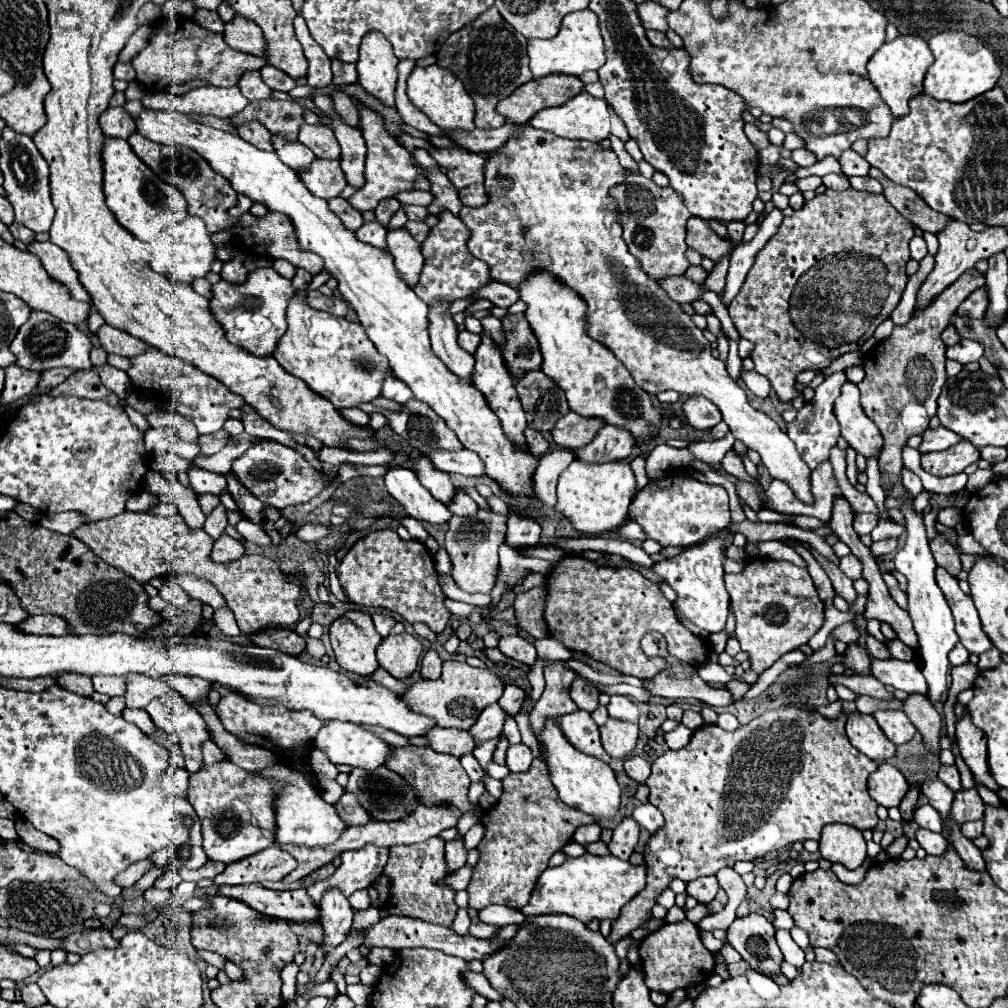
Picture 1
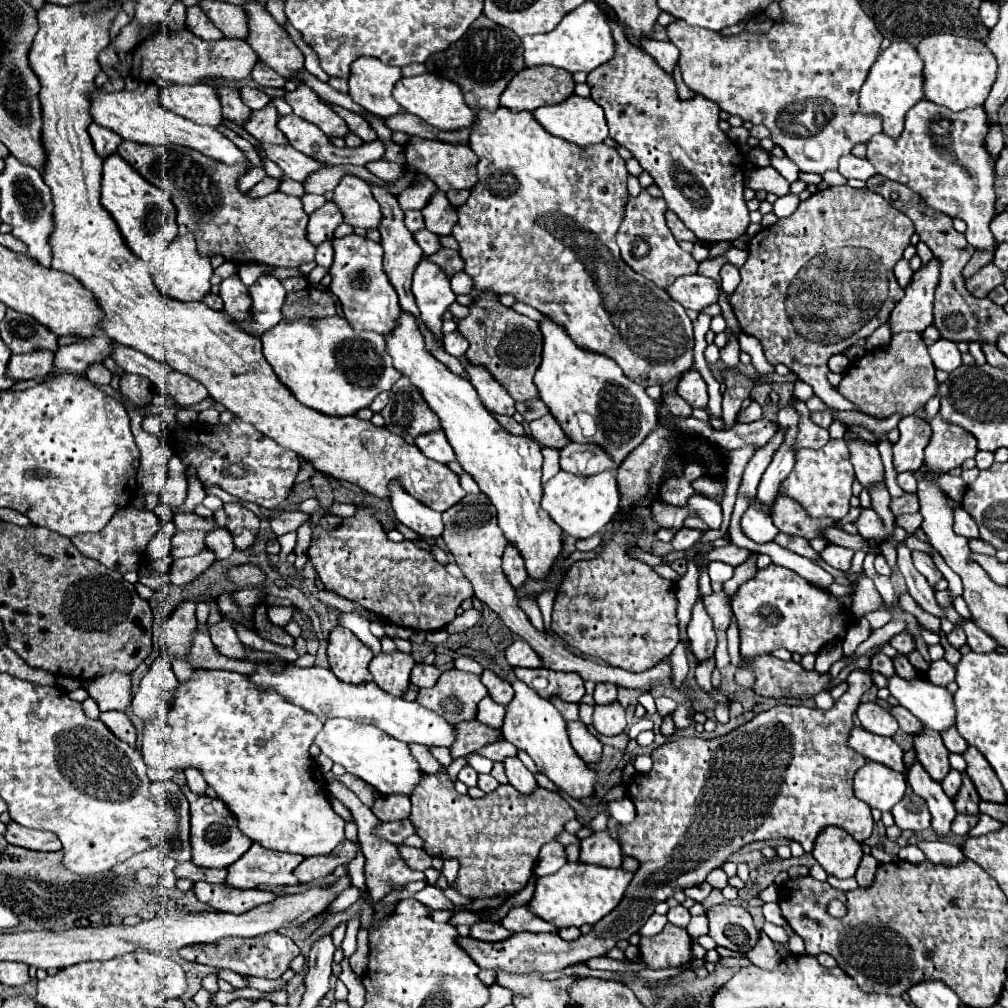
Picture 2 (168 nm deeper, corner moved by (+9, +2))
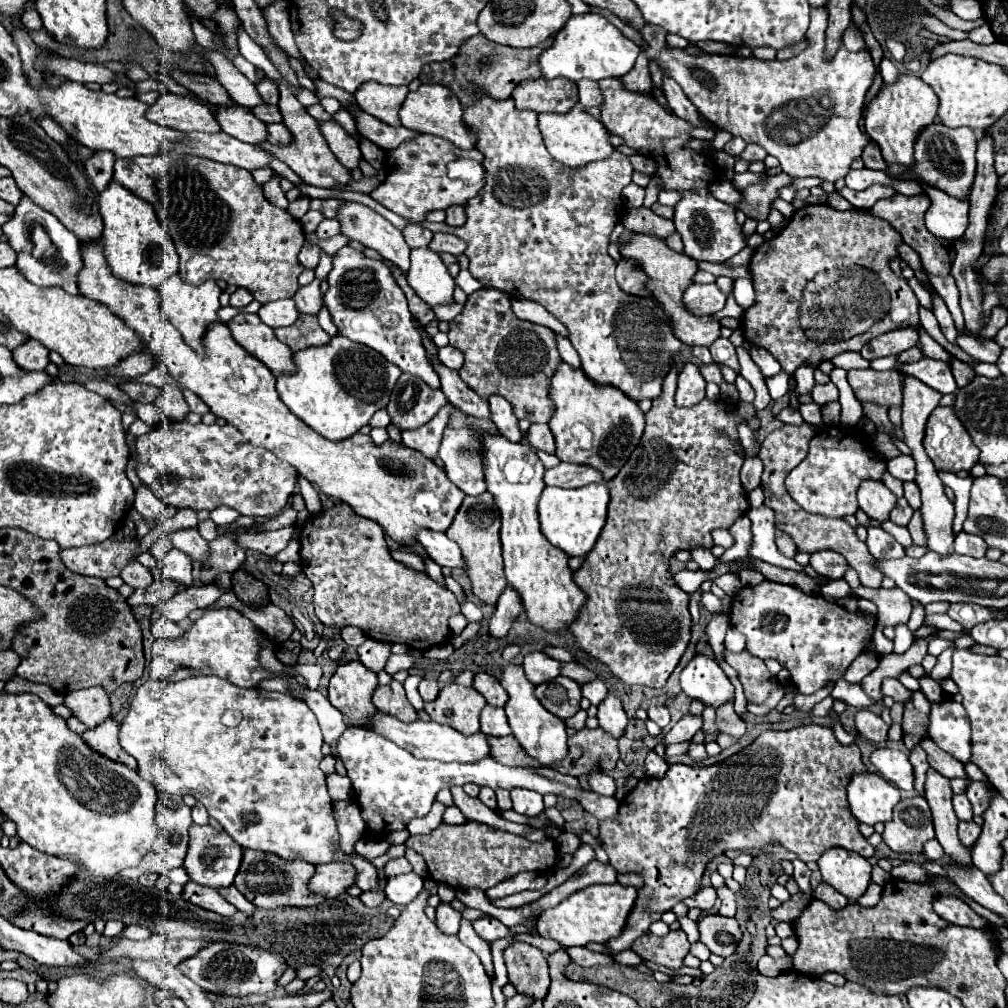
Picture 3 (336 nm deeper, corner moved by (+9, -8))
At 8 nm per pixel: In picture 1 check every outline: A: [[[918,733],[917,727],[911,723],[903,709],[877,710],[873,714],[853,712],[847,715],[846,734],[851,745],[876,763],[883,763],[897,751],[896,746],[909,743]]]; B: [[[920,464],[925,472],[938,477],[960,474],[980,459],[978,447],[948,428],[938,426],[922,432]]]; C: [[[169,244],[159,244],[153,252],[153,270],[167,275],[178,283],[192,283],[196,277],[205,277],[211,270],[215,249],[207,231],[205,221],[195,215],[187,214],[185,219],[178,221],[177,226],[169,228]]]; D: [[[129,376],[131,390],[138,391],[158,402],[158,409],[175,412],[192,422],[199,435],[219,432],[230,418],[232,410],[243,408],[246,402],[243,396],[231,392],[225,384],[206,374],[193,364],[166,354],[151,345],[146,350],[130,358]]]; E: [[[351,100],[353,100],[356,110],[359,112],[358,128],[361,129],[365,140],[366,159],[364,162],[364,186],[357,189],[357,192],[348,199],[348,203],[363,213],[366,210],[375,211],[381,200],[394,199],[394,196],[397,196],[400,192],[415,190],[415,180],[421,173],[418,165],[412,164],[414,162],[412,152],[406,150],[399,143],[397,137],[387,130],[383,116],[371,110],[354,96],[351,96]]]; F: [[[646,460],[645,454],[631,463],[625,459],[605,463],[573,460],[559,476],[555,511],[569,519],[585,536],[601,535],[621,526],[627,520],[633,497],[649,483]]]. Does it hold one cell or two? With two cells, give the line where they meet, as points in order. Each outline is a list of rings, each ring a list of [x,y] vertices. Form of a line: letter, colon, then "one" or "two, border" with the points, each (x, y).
A: two, border (872, 714), (881, 731), (895, 746)
B: two, border (963, 440), (945, 449), (920, 453)
C: one
D: one
E: one
F: two, border (630, 463), (636, 481), (635, 495)

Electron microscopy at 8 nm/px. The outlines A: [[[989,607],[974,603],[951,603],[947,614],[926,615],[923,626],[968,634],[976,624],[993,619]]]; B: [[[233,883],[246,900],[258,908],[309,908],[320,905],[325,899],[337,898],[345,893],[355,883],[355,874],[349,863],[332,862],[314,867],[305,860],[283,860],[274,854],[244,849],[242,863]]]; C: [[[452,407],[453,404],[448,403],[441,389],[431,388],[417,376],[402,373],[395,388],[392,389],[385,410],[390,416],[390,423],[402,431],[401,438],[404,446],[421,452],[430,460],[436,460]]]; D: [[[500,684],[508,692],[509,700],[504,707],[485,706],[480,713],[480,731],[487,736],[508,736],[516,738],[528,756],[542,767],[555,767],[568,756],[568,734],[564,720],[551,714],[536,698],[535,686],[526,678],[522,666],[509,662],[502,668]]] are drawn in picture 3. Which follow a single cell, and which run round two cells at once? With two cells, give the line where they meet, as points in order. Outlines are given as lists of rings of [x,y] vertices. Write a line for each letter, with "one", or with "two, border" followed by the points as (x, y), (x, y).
A: two, border (947, 615), (957, 621), (964, 628), (965, 633)
B: two, border (315, 867), (307, 882), (307, 887), (325, 898)
C: two, border (447, 403), (421, 426), (402, 431)
D: two, border (504, 707), (503, 710), (511, 734)

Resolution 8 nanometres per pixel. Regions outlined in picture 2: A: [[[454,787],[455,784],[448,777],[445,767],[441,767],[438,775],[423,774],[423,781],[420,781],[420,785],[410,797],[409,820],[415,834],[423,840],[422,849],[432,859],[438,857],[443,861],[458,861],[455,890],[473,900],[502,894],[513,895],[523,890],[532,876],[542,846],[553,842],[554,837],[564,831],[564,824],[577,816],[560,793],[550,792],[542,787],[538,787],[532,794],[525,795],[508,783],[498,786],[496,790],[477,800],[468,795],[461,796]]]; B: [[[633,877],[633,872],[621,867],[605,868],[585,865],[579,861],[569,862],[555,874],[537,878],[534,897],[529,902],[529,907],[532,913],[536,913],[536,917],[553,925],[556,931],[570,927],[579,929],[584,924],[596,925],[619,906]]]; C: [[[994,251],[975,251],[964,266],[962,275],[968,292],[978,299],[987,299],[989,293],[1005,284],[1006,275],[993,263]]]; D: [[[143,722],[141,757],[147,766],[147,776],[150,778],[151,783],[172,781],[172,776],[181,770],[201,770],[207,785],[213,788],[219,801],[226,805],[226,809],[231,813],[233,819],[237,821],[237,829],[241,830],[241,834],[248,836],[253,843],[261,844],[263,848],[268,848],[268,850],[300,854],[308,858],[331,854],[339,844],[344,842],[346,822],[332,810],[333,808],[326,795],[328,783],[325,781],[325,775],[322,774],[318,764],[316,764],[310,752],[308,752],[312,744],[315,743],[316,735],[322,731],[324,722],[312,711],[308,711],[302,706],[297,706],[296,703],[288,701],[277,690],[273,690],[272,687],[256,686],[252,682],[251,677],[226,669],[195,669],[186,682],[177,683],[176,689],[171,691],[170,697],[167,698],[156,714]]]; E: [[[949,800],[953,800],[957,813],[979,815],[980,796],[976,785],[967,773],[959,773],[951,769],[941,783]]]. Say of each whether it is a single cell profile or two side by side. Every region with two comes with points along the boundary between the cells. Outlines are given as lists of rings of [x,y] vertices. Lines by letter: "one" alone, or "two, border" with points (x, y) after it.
A: one
B: one
C: two, border (992, 262), (986, 263), (965, 279)
D: one
E: two, border (961, 773), (961, 785), (953, 801)

